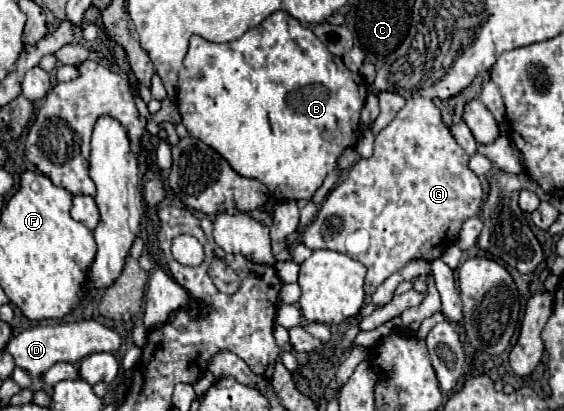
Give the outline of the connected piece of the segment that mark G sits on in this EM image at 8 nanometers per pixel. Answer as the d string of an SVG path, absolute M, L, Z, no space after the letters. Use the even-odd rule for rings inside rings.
M414 97L414 99L408 99L406 105L396 113L396 117L378 133L376 137L376 145L374 145L374 155L370 159L360 159L356 165L350 167L346 179L342 179L330 193L328 197L324 199L318 215L314 217L314 221L304 229L302 237L300 237L300 243L306 245L308 249L316 251L316 249L332 249L332 251L338 251L338 253L344 253L360 263L364 263L368 267L368 275L366 275L366 283L364 283L364 289L368 295L372 295L376 291L376 287L388 279L394 271L398 271L400 267L404 267L410 259L426 259L426 261L434 261L438 259L444 249L448 249L456 237L458 237L458 231L462 227L462 223L468 219L468 217L474 217L478 215L480 211L480 205L484 201L484 191L482 191L482 185L480 185L480 179L468 169L468 153L456 143L456 139L452 137L450 129L442 123L442 117L440 117L440 109L432 103L432 99L428 97Z

